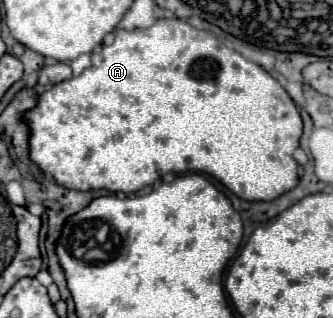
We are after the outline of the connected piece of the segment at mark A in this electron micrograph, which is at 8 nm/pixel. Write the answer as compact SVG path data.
M173 18L173 20L157 20L151 28L137 28L137 30L121 30L117 28L113 32L113 42L109 46L99 46L91 54L91 68L83 70L79 76L63 80L59 84L53 84L45 92L39 94L39 100L35 108L27 110L23 114L23 120L29 126L29 158L43 170L45 174L51 174L57 184L71 188L71 190L109 190L109 192L139 192L145 186L153 186L163 174L167 172L200 172L213 178L217 178L221 184L225 184L233 194L237 194L243 200L275 200L281 194L295 188L299 182L299 164L293 160L293 150L299 146L303 122L301 116L291 100L291 96L285 92L285 88L259 64L245 60L239 52L223 46L215 36L211 36L205 30L197 30L189 26L185 20Z

